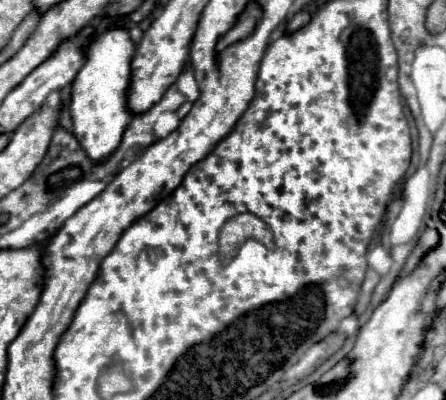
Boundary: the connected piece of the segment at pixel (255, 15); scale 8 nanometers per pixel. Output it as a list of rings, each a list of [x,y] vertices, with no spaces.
[[[250,3],[248,7],[246,7],[246,11],[240,15],[240,19],[238,19],[238,23],[234,25],[234,29],[230,29],[220,41],[218,41],[218,51],[222,51],[224,47],[228,47],[230,43],[234,43],[234,41],[238,41],[238,39],[244,39],[244,37],[248,37],[250,33],[252,33],[252,29],[254,29],[254,25],[256,25],[256,21],[260,19],[260,9],[254,5],[254,3]]]

